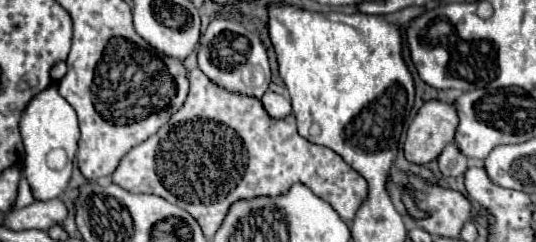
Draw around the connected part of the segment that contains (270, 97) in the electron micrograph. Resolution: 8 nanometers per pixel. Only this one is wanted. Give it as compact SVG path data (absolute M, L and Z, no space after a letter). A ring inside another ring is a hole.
M266 91L260 101L262 101L264 111L266 111L272 119L284 119L284 117L292 111L290 99L286 99L286 97L282 97L280 93L274 93L274 91Z

